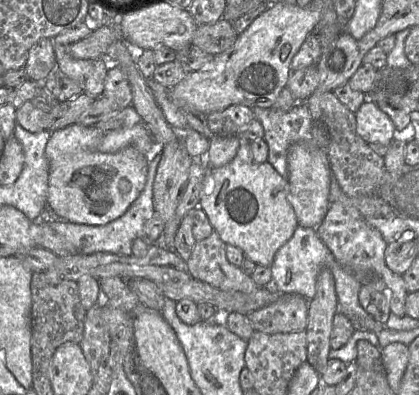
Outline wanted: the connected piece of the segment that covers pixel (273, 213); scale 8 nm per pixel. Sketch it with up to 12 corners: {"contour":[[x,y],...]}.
{"contour":[[252,141],[209,168],[199,203],[221,240],[270,267],[299,226]]}

